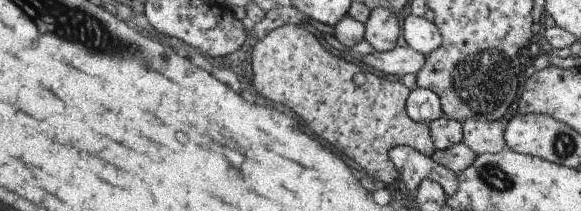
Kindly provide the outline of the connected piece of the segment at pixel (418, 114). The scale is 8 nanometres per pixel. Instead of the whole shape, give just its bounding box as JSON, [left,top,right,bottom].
[405,87,444,124]

